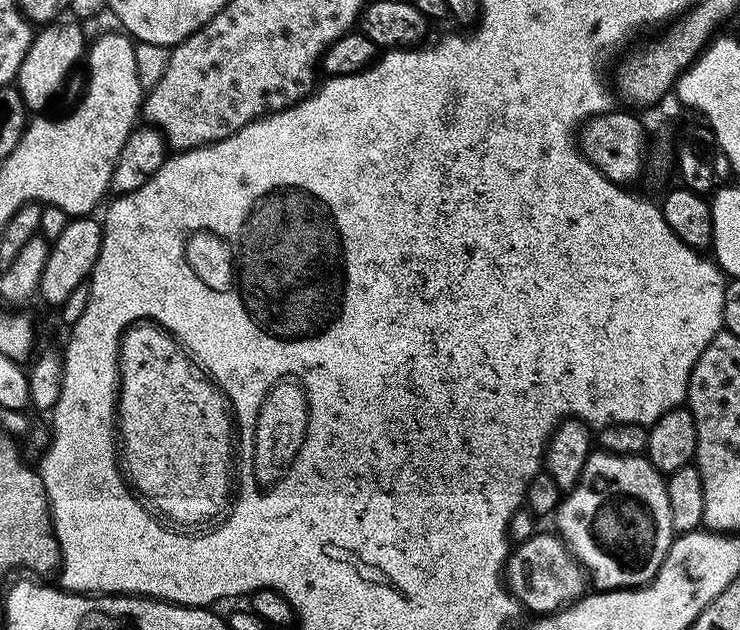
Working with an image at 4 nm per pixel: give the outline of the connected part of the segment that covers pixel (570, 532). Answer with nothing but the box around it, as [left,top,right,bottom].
[554,450,674,589]

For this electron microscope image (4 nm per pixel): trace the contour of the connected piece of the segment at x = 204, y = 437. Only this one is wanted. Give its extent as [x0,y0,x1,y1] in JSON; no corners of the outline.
[118,322,234,534]

